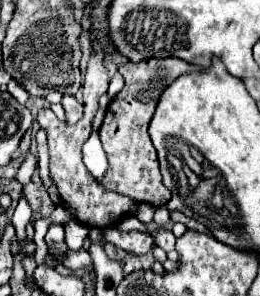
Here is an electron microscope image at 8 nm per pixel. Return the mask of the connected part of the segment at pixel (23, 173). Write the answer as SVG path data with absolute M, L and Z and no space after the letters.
M30 153L30 155L28 155L28 161L24 159L24 163L20 165L16 179L18 179L22 185L26 185L26 183L30 181L30 177L32 177L32 173L34 173L34 169L36 169L36 159L38 159L38 155Z

